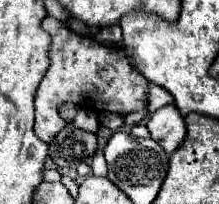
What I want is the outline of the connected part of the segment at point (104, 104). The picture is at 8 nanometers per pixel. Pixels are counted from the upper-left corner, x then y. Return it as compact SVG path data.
M54 17L42 21L42 29L50 33L52 45L48 51L50 67L36 93L36 135L50 143L66 126L58 107L66 101L92 105L96 111L110 111L122 117L148 107L148 81L130 65L124 47L106 47L90 37L80 37L64 27Z

